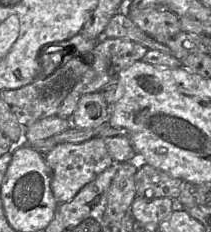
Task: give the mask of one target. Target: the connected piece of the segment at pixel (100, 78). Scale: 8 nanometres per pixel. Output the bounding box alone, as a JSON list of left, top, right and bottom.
[55,38,148,120]

